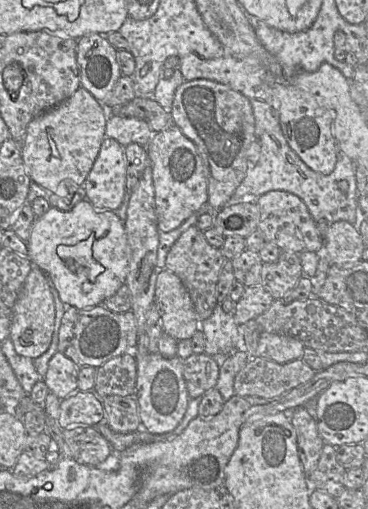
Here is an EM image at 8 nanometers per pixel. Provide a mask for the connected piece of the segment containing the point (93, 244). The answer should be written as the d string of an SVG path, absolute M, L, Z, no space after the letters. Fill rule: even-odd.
M86 199L70 211L51 206L35 220L27 247L33 267L50 275L67 306L84 309L101 305L126 282L130 249L124 223L114 211L96 208Z

